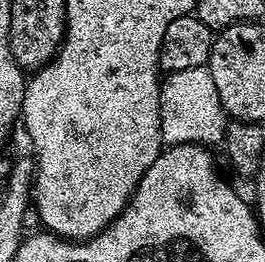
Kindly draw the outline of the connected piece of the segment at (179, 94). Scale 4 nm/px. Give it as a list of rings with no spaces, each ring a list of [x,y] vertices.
[[[208,65],[199,68],[187,68],[183,72],[166,73],[161,82],[161,99],[159,100],[161,117],[161,141],[165,146],[178,146],[196,142],[206,148],[224,143],[227,115],[223,100],[211,80]]]

